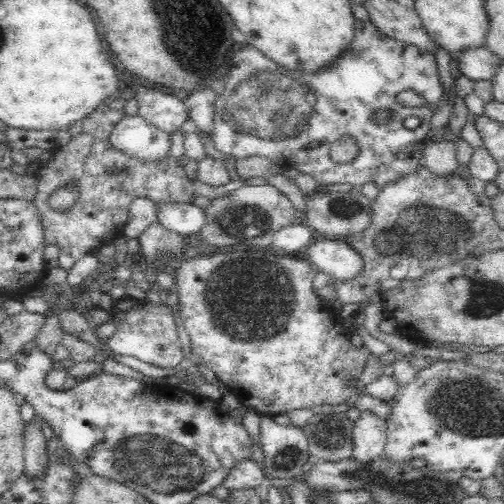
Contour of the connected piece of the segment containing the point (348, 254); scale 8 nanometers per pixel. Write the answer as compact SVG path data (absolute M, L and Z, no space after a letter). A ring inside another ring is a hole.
M316 238L308 246L308 256L317 272L326 273L338 284L355 279L363 271L362 255L349 246L345 239Z

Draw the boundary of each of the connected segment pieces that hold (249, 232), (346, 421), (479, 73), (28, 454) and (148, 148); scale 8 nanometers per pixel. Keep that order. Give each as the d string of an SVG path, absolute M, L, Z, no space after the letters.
M242 185L214 199L211 206L205 209L206 224L200 229L200 236L209 245L217 247L248 245L253 248L271 248L275 232L300 218L288 197L275 186Z
M344 412L316 413L303 427L313 462L354 459L354 425Z
M471 48L456 54L462 75L470 80L491 80L498 72L502 59L489 48Z
M36 412L32 422L24 426L23 450L24 450L24 473L28 477L42 477L47 468L47 440L43 433L46 422L41 414Z
M126 115L122 120L119 120L109 139L118 150L124 151L129 157L134 157L142 161L163 161L166 157L170 156L170 134L156 128L140 115Z

